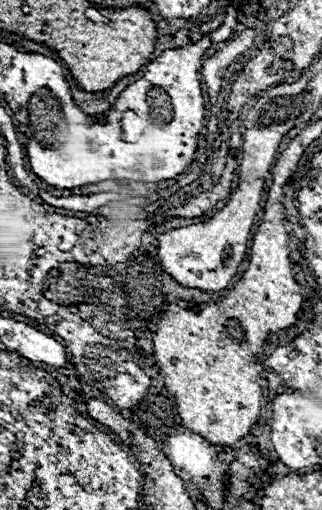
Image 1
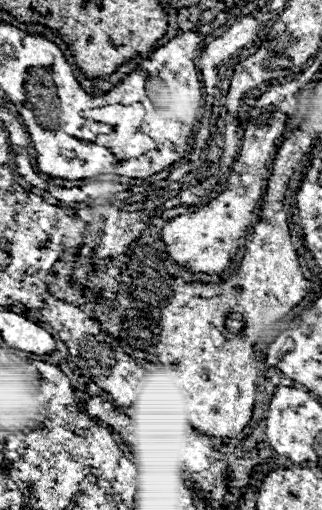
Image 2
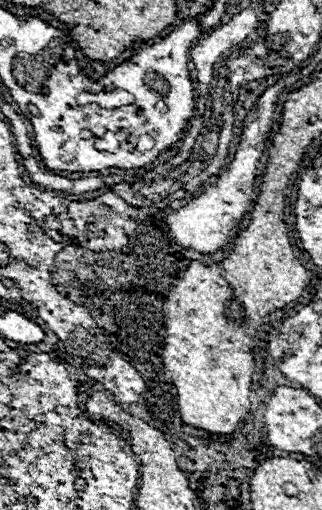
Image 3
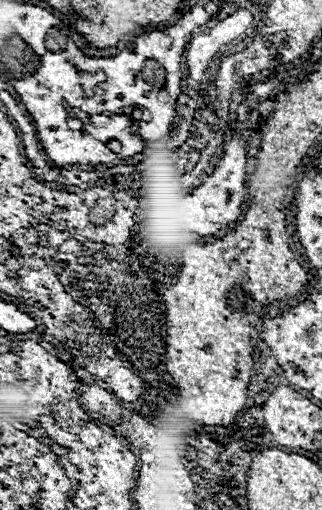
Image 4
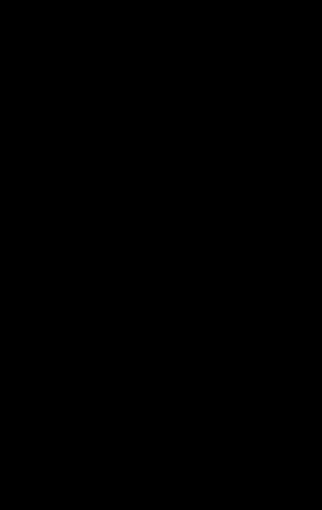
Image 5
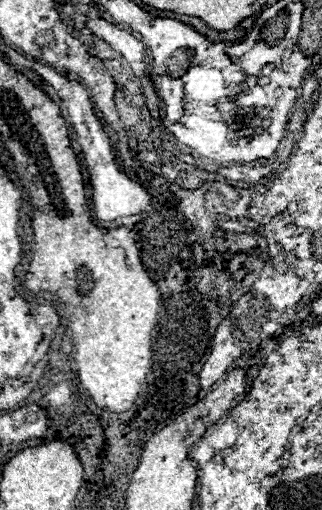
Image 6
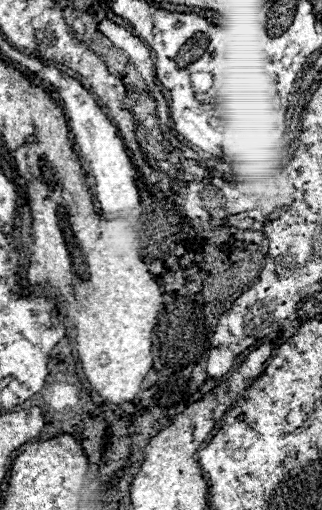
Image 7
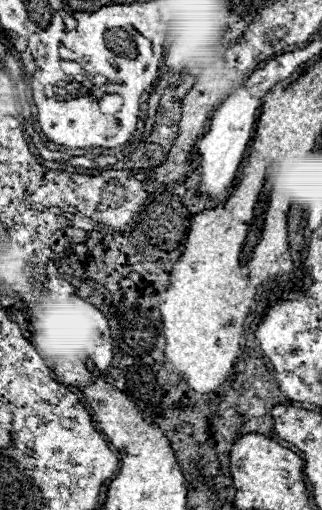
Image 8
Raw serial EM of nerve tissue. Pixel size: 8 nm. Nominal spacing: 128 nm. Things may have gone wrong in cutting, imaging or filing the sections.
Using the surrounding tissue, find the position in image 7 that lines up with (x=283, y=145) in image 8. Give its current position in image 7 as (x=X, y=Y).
(x=38, y=145)

